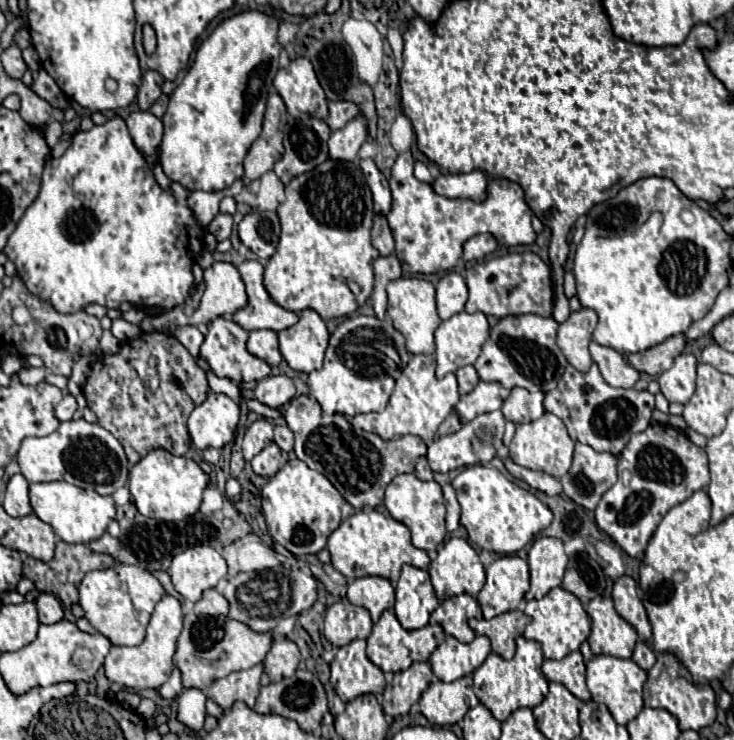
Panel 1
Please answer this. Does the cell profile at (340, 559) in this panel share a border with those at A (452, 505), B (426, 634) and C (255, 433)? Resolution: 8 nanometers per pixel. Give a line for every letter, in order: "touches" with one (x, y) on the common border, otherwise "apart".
A: apart
B: apart
C: apart

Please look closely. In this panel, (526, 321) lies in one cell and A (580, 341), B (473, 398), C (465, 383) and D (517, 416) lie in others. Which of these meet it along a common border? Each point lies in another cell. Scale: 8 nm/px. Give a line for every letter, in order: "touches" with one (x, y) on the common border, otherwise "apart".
A: touches (558, 345)
B: touches (496, 382)
C: touches (476, 372)
D: touches (527, 389)

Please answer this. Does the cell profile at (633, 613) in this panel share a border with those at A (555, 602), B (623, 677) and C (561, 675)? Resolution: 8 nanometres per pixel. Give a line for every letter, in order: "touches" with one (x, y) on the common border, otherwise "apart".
A: apart
B: apart
C: apart

